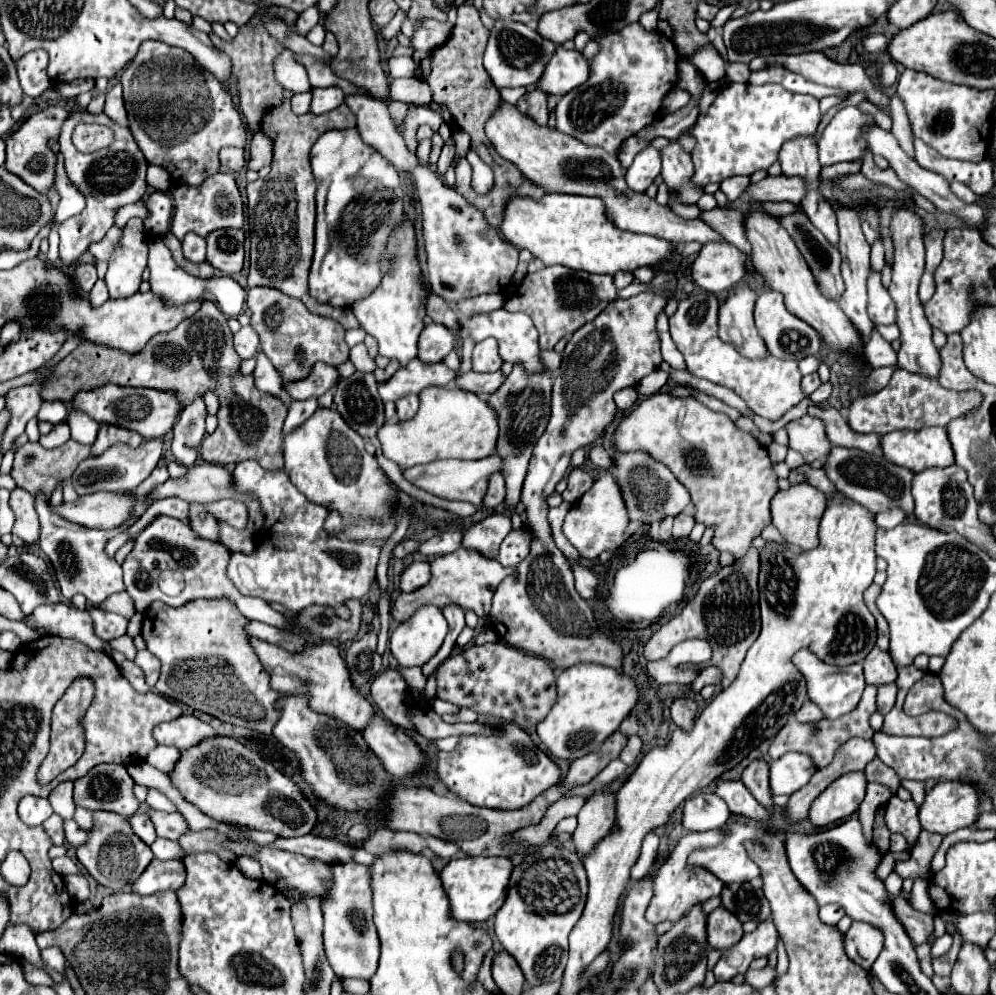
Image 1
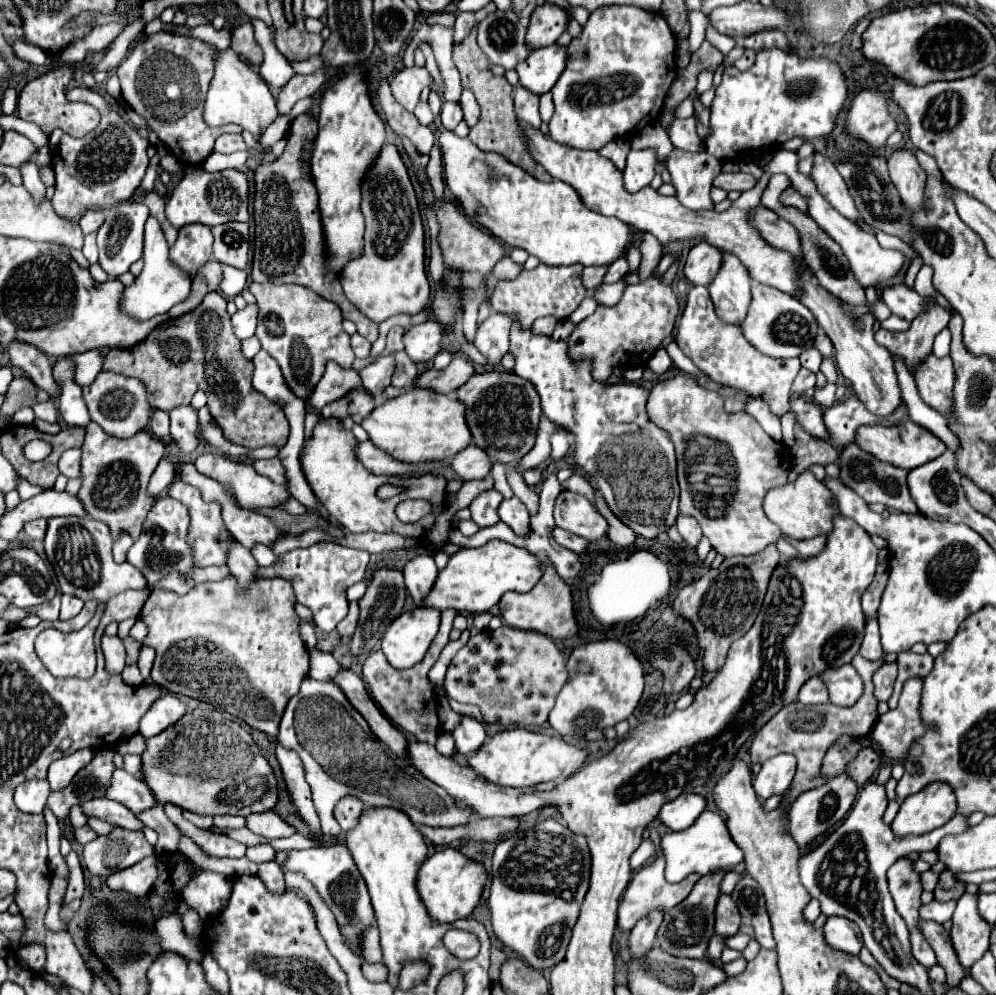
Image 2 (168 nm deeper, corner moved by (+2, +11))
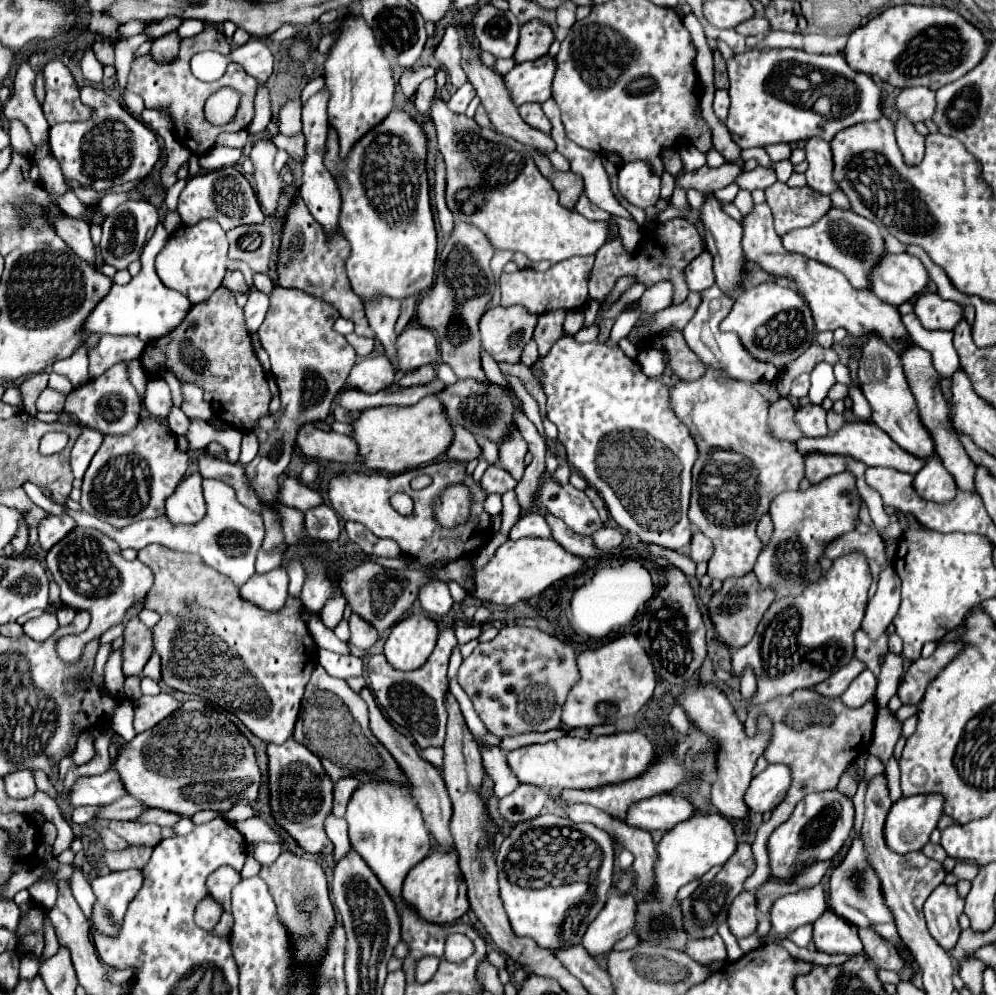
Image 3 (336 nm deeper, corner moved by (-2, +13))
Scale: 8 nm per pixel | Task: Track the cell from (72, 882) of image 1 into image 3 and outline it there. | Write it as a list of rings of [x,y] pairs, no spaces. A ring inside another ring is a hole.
[[[33,954],[21,956],[21,968],[19,968],[21,970],[21,978],[33,978],[33,976],[37,976],[39,964],[41,964],[41,960],[37,956],[33,956]]]

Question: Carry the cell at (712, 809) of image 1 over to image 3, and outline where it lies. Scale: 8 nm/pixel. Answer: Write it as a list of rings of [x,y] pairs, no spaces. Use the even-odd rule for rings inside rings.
[[[665,794],[637,802],[633,810],[629,810],[629,818],[625,822],[633,824],[635,828],[645,828],[649,832],[667,832],[679,822],[689,820],[695,814],[695,810],[697,808],[687,798],[677,794]]]

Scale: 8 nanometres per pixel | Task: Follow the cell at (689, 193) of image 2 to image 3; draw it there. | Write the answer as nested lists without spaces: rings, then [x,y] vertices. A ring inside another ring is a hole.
[[[705,192],[705,202],[699,212],[701,212],[703,230],[705,230],[705,248],[713,256],[713,270],[715,270],[717,286],[721,288],[723,294],[735,300],[741,292],[745,292],[745,286],[747,286],[747,276],[745,276],[747,258],[741,248],[741,224],[723,212],[721,202],[715,198],[713,192]]]

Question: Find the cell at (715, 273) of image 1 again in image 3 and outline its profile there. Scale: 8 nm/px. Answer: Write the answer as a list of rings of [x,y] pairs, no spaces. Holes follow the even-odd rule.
[[[703,250],[697,258],[693,258],[691,264],[685,268],[685,280],[691,292],[701,292],[715,284],[713,256],[709,256],[707,250]]]

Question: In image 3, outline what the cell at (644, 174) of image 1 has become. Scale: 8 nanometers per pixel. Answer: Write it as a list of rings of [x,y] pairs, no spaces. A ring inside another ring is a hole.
[[[633,160],[619,168],[619,192],[635,206],[649,208],[659,198],[659,176],[645,160]]]

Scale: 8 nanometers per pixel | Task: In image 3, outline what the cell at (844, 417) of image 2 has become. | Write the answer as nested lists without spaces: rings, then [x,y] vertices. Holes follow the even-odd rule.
[[[815,404],[797,406],[797,426],[805,432],[809,438],[821,438],[827,436],[827,424],[825,424],[825,410]]]

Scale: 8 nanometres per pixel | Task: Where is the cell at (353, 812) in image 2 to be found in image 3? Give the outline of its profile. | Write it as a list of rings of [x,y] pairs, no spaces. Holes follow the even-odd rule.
[[[349,778],[349,780],[341,780],[341,784],[337,784],[337,788],[333,790],[333,796],[335,796],[335,798],[333,798],[333,814],[335,814],[337,818],[343,818],[345,808],[347,808],[347,804],[349,804],[353,792],[357,790],[357,786],[359,786],[359,780]]]

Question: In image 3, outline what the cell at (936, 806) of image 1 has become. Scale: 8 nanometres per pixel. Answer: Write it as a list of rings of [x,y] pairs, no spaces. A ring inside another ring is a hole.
[[[941,794],[909,796],[893,804],[885,822],[885,840],[899,854],[921,850],[943,816],[945,798]]]

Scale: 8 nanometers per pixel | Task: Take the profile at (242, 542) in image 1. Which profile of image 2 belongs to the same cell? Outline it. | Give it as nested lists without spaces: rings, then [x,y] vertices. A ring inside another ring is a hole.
[[[255,546],[253,550],[251,550],[251,554],[257,558],[257,562],[261,564],[261,566],[267,566],[267,560],[275,560],[275,554],[269,550],[269,548],[265,548],[265,546]]]

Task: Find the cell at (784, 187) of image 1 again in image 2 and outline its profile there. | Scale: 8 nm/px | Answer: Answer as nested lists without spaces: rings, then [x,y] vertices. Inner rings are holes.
[[[721,172],[715,180],[713,180],[713,186],[715,188],[723,188],[723,190],[739,190],[739,192],[745,192],[749,190],[751,186],[755,186],[755,178],[751,174],[743,174],[743,172],[737,172],[737,174],[729,174],[729,172]]]

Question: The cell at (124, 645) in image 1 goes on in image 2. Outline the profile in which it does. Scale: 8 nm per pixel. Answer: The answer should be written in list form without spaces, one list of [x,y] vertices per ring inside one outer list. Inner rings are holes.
[[[127,636],[125,640],[125,648],[127,648],[127,664],[135,664],[137,662],[137,658],[139,658],[139,650],[141,650],[141,642],[137,642],[137,640],[133,640],[131,636]]]

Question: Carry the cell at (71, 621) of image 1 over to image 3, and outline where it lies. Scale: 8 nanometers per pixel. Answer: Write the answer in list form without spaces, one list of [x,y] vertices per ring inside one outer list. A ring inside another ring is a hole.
[[[119,648],[119,650],[113,650],[109,654],[109,660],[105,664],[105,686],[107,686],[111,696],[123,696],[125,698],[125,692],[123,692],[125,676],[123,676],[121,664],[123,664],[123,658],[121,658],[121,648]]]

